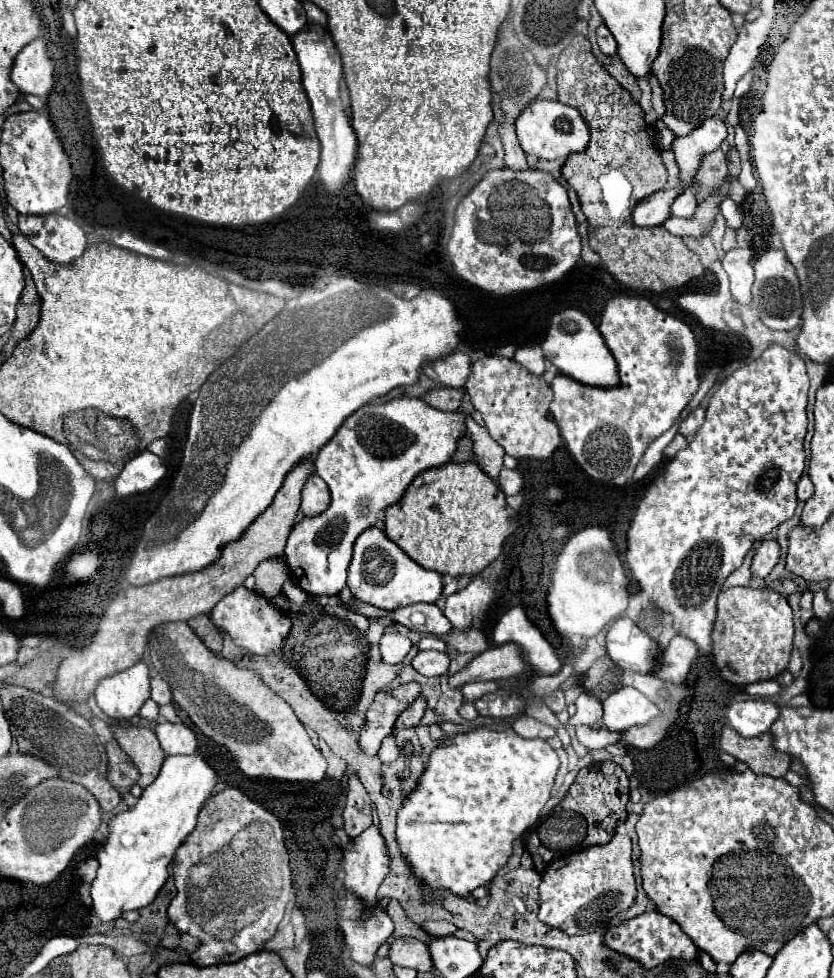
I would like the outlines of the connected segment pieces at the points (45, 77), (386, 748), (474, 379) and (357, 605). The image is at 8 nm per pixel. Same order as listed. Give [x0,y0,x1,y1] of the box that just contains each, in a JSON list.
[[10,37,54,97],[378,735,400,763],[466,357,562,459],[354,599,452,635]]

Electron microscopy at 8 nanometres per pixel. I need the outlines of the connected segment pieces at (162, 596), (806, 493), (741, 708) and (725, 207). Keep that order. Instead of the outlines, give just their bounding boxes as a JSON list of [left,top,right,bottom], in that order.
[[52,457,314,707],[798,473,814,501],[728,701,778,737],[720,198,743,230]]

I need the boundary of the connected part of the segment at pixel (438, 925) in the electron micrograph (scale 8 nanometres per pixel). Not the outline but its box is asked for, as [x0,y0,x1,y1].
[420,921,456,937]

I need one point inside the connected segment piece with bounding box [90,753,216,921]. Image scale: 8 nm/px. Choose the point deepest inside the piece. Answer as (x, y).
(134, 860)

